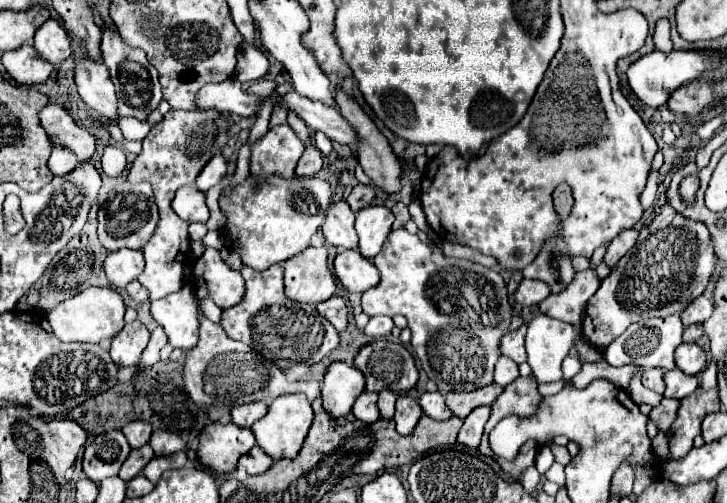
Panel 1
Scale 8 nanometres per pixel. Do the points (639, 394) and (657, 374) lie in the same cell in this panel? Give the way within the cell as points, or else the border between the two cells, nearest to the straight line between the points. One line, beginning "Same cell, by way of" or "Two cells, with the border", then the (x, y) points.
Two cells, with the border (641, 373), (642, 386), (645, 386), (647, 389), (650, 389), (651, 391), (658, 393), (659, 395), (664, 395)

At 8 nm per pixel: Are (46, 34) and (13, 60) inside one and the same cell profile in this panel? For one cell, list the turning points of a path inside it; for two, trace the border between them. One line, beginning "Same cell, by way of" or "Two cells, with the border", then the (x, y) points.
Two cells, with the border (34, 44), (35, 49), (38, 51), (38, 54), (43, 59), (46, 59), (47, 61), (49, 61), (49, 63), (52, 63), (54, 66), (56, 66)

